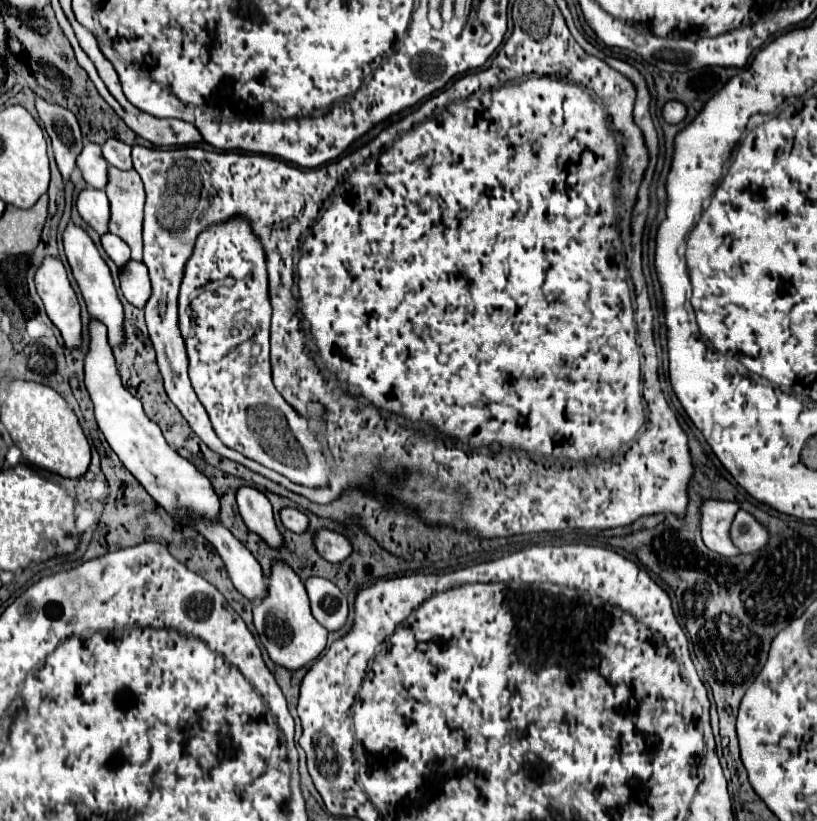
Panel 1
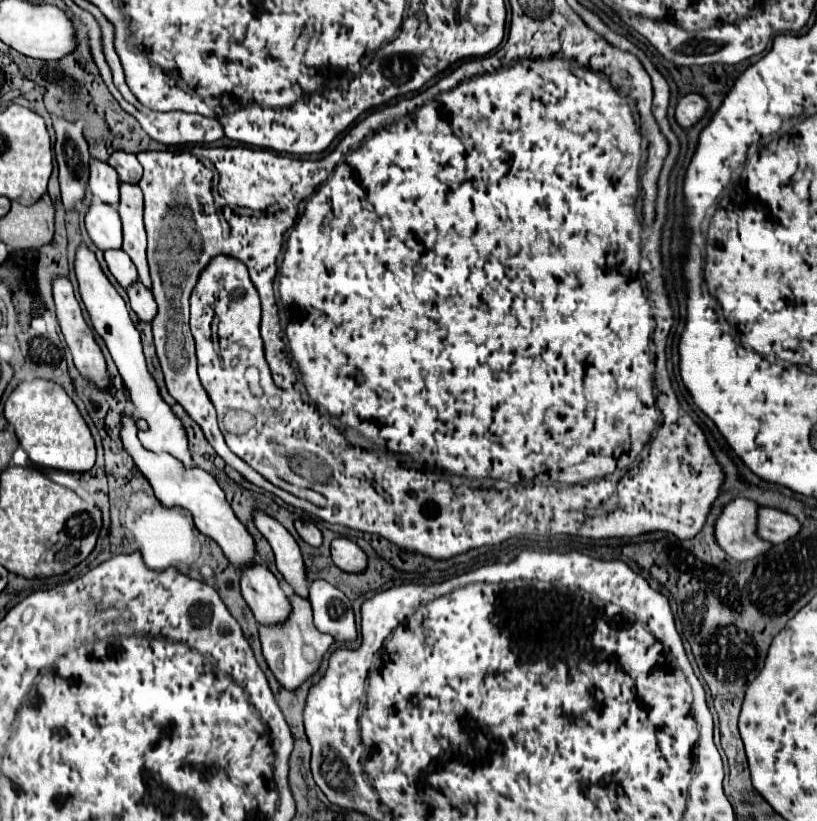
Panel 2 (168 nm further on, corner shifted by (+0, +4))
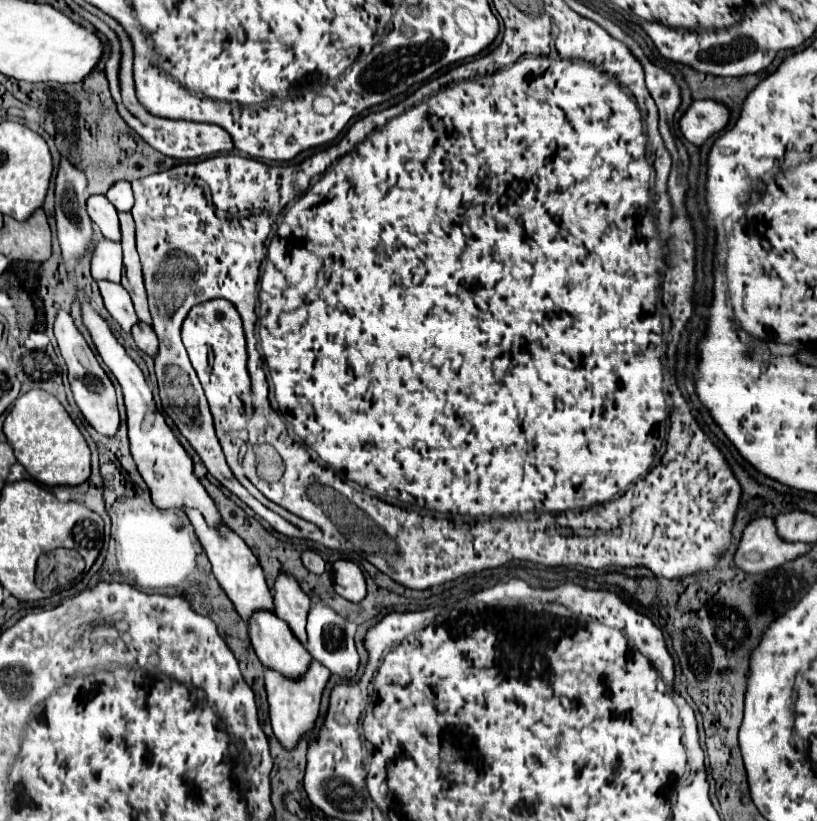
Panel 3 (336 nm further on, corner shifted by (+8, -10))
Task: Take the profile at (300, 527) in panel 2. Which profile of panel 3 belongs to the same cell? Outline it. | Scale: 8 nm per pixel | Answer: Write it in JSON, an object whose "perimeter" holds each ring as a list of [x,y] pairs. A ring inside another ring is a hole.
{"perimeter":[[[306,550],[304,554],[302,554],[302,562],[304,562],[304,566],[310,570],[310,572],[314,572],[314,574],[322,574],[324,572],[324,560],[316,554],[316,552],[312,552],[312,550]]]}

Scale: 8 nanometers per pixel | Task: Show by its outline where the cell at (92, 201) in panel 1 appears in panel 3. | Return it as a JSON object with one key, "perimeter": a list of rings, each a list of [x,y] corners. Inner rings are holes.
{"perimeter":[[[102,238],[92,250],[92,276],[94,280],[120,282],[122,274],[122,248],[116,242]]]}

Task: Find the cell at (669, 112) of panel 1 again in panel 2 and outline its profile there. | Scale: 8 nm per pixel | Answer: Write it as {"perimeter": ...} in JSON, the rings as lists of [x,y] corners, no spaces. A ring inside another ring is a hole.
{"perimeter":[[[686,94],[676,104],[676,110],[674,110],[676,122],[680,126],[684,126],[684,128],[690,128],[692,124],[696,124],[702,118],[706,108],[708,108],[708,102],[702,96],[698,96],[698,94]]]}

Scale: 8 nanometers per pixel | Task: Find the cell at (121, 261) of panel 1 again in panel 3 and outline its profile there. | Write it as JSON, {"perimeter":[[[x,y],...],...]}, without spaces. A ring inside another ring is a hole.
{"perimeter":[[[100,280],[98,286],[100,286],[100,294],[102,294],[108,314],[120,324],[120,328],[124,332],[130,332],[130,328],[138,322],[138,316],[134,312],[132,300],[130,300],[128,292],[124,290],[124,286],[106,282],[106,280]]]}

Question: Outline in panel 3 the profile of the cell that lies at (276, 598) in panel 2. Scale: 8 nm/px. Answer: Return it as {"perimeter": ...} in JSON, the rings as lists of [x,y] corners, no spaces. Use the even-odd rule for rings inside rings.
{"perimeter":[[[256,612],[250,620],[250,640],[252,640],[252,646],[260,658],[260,662],[270,668],[270,670],[276,670],[276,672],[282,672],[284,676],[288,678],[296,678],[300,680],[308,670],[308,664],[312,662],[312,656],[308,654],[308,650],[296,640],[296,636],[292,636],[288,624],[284,620],[280,620],[276,614],[272,612]]]}

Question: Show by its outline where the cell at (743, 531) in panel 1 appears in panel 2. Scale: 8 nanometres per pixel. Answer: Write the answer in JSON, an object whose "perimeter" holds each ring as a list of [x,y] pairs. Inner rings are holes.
{"perimeter":[[[758,508],[756,532],[766,542],[772,542],[772,544],[786,542],[788,538],[796,536],[798,530],[800,530],[800,524],[794,516],[776,508]]]}

